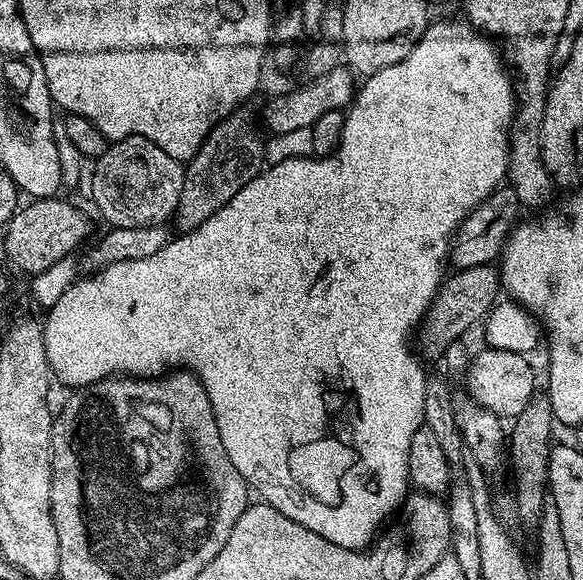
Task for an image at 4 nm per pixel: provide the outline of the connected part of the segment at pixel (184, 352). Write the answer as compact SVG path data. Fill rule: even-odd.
M434 20L407 59L364 78L365 86L356 90L345 113L343 135L334 153L327 157L292 157L278 165L262 168L257 177L201 226L169 239L161 250L155 251L155 255L147 255L147 259L111 263L92 275L85 275L89 277L74 280L69 290L59 295L59 303L48 309L46 317L49 318L43 321L45 350L52 376L56 380L58 377L68 387L80 387L114 375L160 377L166 371L176 369L193 373L203 383L207 399L211 399L211 411L215 415L227 459L235 463L235 471L243 475L250 490L255 491L256 496L258 493L264 504L287 515L287 519L303 523L307 531L315 531L315 535L323 535L323 539L339 547L365 549L386 524L385 516L393 508L394 512L410 492L411 439L415 431L425 424L427 379L421 366L422 358L415 349L413 354L409 346L409 336L412 333L414 336L415 330L425 320L433 297L443 282L441 260L450 256L453 234L465 216L487 200L506 180L509 167L515 85L503 64L498 46L496 49L493 46L496 44L488 36L461 21Z

